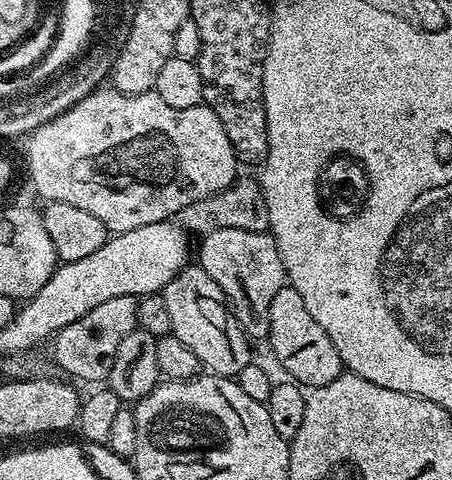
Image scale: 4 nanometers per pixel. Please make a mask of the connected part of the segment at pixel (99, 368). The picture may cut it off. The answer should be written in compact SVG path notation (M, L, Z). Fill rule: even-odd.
M118 295L118 299L106 299L94 311L86 311L82 319L74 319L66 327L58 330L52 345L52 357L56 365L69 378L80 381L103 382L108 376L110 367L114 367L114 355L118 351L122 339L130 335L138 327L138 301L130 295Z

